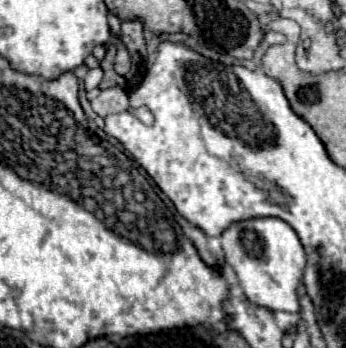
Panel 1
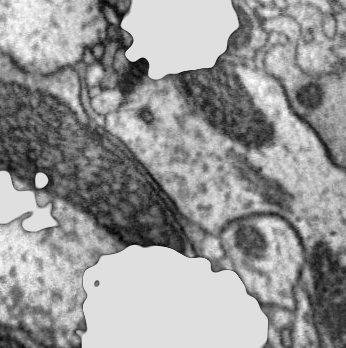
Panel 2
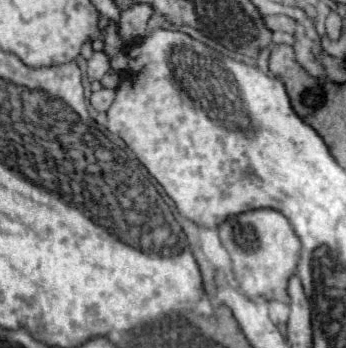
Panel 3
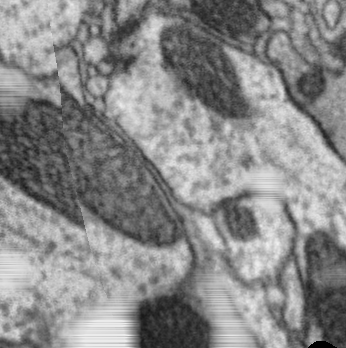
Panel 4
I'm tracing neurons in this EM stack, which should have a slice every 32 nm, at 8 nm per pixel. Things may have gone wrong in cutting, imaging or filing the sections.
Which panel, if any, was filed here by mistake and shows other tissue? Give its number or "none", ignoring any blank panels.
none

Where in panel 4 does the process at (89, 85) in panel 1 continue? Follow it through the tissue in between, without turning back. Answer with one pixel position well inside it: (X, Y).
(96, 47)

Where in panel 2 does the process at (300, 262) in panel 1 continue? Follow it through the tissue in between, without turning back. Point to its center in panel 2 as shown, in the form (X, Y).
(267, 255)

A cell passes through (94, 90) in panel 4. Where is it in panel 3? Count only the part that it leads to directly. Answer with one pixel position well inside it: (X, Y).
(103, 101)

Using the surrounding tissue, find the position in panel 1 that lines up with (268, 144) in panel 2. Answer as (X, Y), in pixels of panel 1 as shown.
(268, 144)

